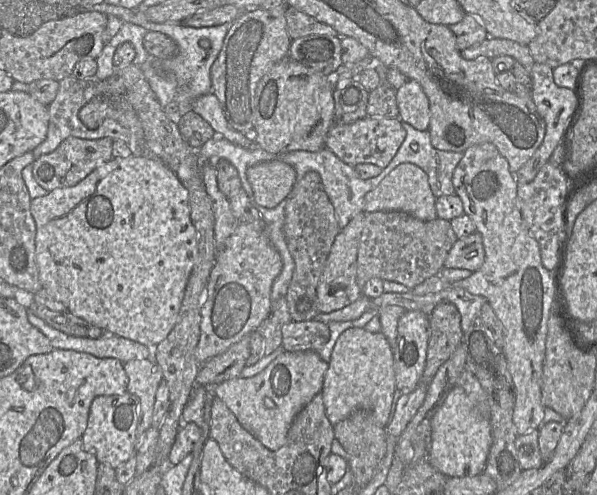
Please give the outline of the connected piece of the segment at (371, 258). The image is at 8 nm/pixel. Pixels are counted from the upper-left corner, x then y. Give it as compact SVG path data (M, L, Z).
M402 211L365 213L356 262L356 282L361 290L371 278L398 282L412 289L442 270L457 239L450 221L439 217L423 221Z

